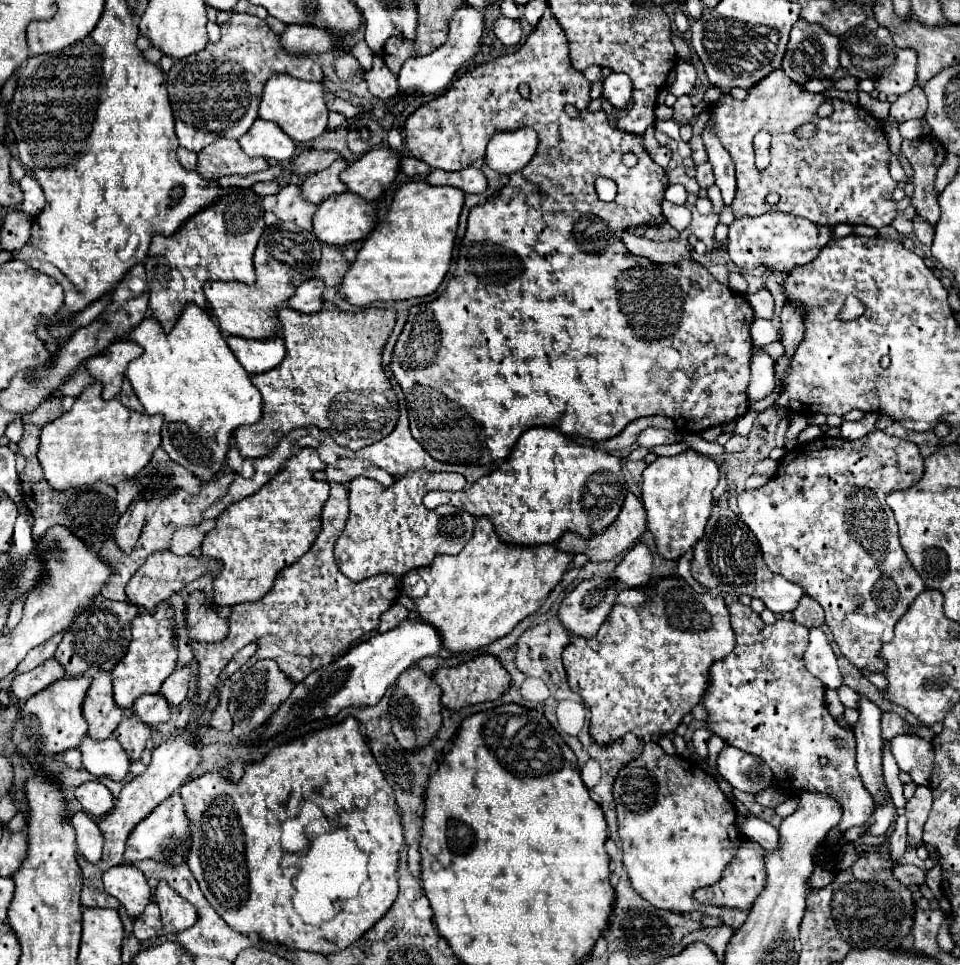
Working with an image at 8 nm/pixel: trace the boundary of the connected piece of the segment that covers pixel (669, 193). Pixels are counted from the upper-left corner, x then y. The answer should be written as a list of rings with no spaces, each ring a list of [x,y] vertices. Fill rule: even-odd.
[[[669,185],[665,191],[665,199],[671,203],[677,203],[677,205],[683,205],[687,199],[687,191],[681,185]]]

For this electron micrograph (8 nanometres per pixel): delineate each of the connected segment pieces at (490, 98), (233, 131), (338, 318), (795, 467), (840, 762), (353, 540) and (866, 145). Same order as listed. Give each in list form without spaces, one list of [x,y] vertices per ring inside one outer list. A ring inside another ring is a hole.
[[[547,9],[541,17],[535,31],[527,37],[527,43],[521,45],[513,55],[499,57],[487,65],[475,67],[473,71],[465,73],[457,81],[451,83],[451,87],[435,97],[433,101],[421,105],[415,113],[411,113],[405,121],[405,143],[413,157],[425,161],[431,169],[444,171],[460,171],[469,165],[475,165],[479,159],[485,157],[485,147],[491,139],[491,135],[497,131],[513,131],[522,127],[531,127],[539,133],[539,149],[537,155],[531,159],[531,163],[509,177],[509,185],[503,189],[501,197],[487,201],[485,205],[477,205],[469,213],[467,233],[463,237],[463,245],[459,249],[459,261],[457,271],[453,279],[447,283],[447,289],[441,297],[437,297],[431,303],[421,303],[409,309],[409,321],[399,335],[399,341],[395,345],[395,361],[391,363],[391,371],[395,379],[399,381],[409,409],[409,421],[411,421],[411,433],[421,443],[421,447],[437,461],[443,463],[461,463],[461,465],[499,465],[503,463],[515,441],[525,433],[529,427],[553,427],[565,435],[581,435],[591,441],[605,441],[615,435],[619,435],[627,423],[649,417],[649,415],[665,415],[677,421],[679,431],[683,435],[701,433],[713,425],[731,423],[739,417],[743,417],[749,411],[749,399],[747,399],[747,385],[749,385],[749,363],[753,355],[753,343],[749,335],[749,327],[755,319],[751,305],[741,297],[739,293],[733,293],[725,285],[721,285],[703,265],[693,261],[681,261],[677,267],[671,265],[655,265],[647,259],[635,257],[627,251],[623,245],[623,233],[629,227],[641,225],[641,137],[631,135],[625,131],[619,131],[617,127],[609,125],[607,115],[603,111],[591,113],[587,111],[591,97],[589,97],[589,81],[571,67],[569,61],[569,47],[563,29],[559,27],[557,19]],[[527,83],[531,87],[529,97],[521,97],[519,85]],[[565,105],[573,105],[579,115],[569,117],[565,111]],[[625,153],[635,153],[639,157],[635,167],[625,167],[621,157]],[[597,177],[609,177],[617,183],[619,193],[617,199],[611,203],[599,201],[595,193],[595,179]],[[533,251],[545,251],[545,257]],[[659,331],[675,331],[673,335],[659,337]]]
[[[233,13],[229,23],[221,27],[221,39],[217,43],[207,43],[203,51],[193,53],[185,59],[177,59],[171,71],[167,73],[167,89],[169,89],[169,99],[171,99],[171,107],[175,115],[175,131],[177,131],[177,139],[181,147],[199,153],[203,147],[207,147],[219,137],[225,137],[225,139],[243,137],[245,131],[249,131],[249,127],[257,119],[263,85],[273,75],[291,75],[303,81],[323,79],[321,67],[311,57],[289,55],[279,47],[279,39],[269,29],[265,19],[243,15],[243,13]]]
[[[289,307],[279,311],[281,333],[287,347],[287,357],[281,367],[267,373],[253,375],[253,385],[263,395],[263,417],[255,425],[243,425],[235,431],[235,443],[245,459],[265,457],[265,449],[275,447],[281,437],[299,427],[319,427],[329,431],[337,445],[347,449],[363,449],[371,443],[387,437],[397,425],[399,403],[391,387],[389,377],[383,371],[383,347],[395,327],[395,309],[365,309],[361,313],[339,313],[339,311],[317,311],[299,313]]]
[[[871,431],[863,439],[847,441],[841,437],[821,437],[791,449],[777,467],[775,477],[753,491],[739,495],[739,517],[755,533],[767,567],[797,583],[825,611],[839,651],[857,667],[883,671],[885,661],[879,657],[883,643],[893,639],[895,623],[905,615],[915,597],[925,591],[925,583],[911,567],[897,533],[893,511],[885,497],[891,491],[915,485],[923,475],[923,457],[911,441]]]
[[[739,601],[729,605],[729,613],[737,645],[735,651],[731,651],[725,659],[715,661],[711,667],[711,681],[701,701],[701,705],[705,705],[709,711],[707,727],[723,741],[727,741],[727,745],[761,757],[773,769],[775,781],[783,783],[789,791],[801,793],[809,789],[833,795],[843,805],[843,817],[839,823],[841,831],[863,825],[873,813],[875,805],[869,791],[863,787],[859,771],[855,767],[853,733],[849,729],[841,729],[835,723],[825,703],[825,685],[803,665],[803,651],[809,645],[809,631],[805,631],[805,627],[801,627],[799,623],[785,619],[779,619],[775,625],[765,625],[761,617],[751,611],[751,607]],[[835,737],[841,737],[845,745],[837,747]],[[821,755],[827,755],[825,767],[819,763]]]
[[[411,471],[405,477],[397,477],[391,487],[381,487],[367,477],[353,479],[349,483],[349,519],[341,539],[335,543],[339,571],[351,581],[377,573],[401,579],[405,573],[433,563],[435,555],[457,555],[469,543],[477,519],[451,505],[427,511],[421,501],[429,491],[461,491],[465,485],[467,481],[459,473],[429,471]]]
[[[783,69],[773,71],[749,89],[745,101],[735,101],[733,97],[721,97],[717,101],[709,125],[715,127],[717,137],[737,167],[737,193],[731,203],[735,217],[785,211],[829,227],[849,223],[879,229],[893,223],[897,205],[891,195],[897,189],[897,181],[889,175],[891,151],[881,123],[863,107],[841,99],[831,99],[833,113],[821,119],[817,109],[825,101],[827,97],[823,93],[805,91]],[[809,121],[817,125],[815,137],[797,139],[795,129]],[[761,129],[767,129],[773,137],[769,147],[771,163],[765,171],[755,169],[753,153],[753,137]],[[773,191],[781,195],[777,205],[765,201]]]

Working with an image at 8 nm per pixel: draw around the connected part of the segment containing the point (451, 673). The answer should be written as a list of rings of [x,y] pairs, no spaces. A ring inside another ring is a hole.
[[[479,655],[467,663],[461,663],[455,669],[443,667],[435,673],[435,681],[437,685],[443,689],[443,697],[441,703],[449,709],[461,709],[467,705],[475,705],[475,703],[485,703],[485,701],[495,701],[503,695],[503,691],[509,687],[511,677],[505,671],[505,667],[499,663],[497,657],[493,655]]]

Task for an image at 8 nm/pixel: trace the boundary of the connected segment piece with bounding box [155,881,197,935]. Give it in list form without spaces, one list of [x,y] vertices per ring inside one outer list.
[[[159,881],[155,897],[161,909],[161,935],[171,935],[171,931],[183,931],[197,921],[195,907],[189,905],[189,901],[181,899],[165,881]]]

